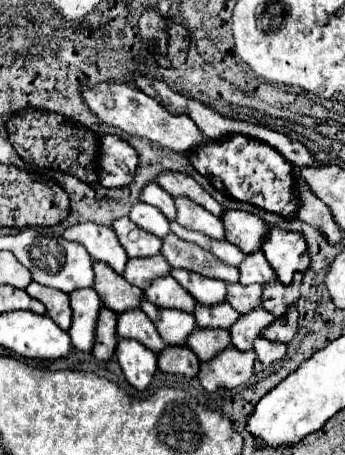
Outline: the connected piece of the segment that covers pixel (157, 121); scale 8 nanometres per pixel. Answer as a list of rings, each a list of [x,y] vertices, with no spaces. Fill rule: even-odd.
[[[101,81],[93,87],[83,85],[81,87],[83,99],[89,105],[89,109],[103,121],[109,123],[113,127],[119,127],[127,133],[135,133],[139,137],[151,139],[155,143],[159,143],[161,147],[169,147],[173,151],[179,151],[183,155],[187,155],[189,151],[197,149],[197,145],[205,143],[203,133],[197,129],[197,125],[185,117],[185,115],[173,115],[169,113],[159,101],[155,101],[153,97],[141,93],[137,87],[133,87],[131,83],[115,83],[115,81]]]

